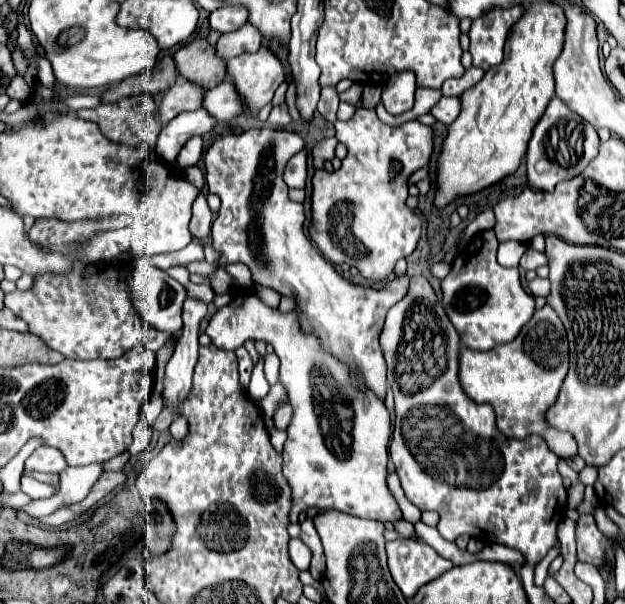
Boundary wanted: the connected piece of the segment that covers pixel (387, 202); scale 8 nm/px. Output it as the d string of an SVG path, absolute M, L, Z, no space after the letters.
M357 109L355 115L349 121L335 121L337 139L347 145L349 153L343 159L341 169L327 173L315 171L311 183L313 183L313 195L311 195L311 225L309 225L309 237L315 241L321 255L335 263L349 263L359 269L359 273L371 281L385 279L393 273L395 263L401 257L411 255L411 251L417 247L419 235L421 235L421 219L405 205L407 199L407 177L417 171L419 167L425 167L429 163L431 151L433 151L433 131L427 125L421 125L419 121L407 121L397 127L389 127L381 123L373 109Z

